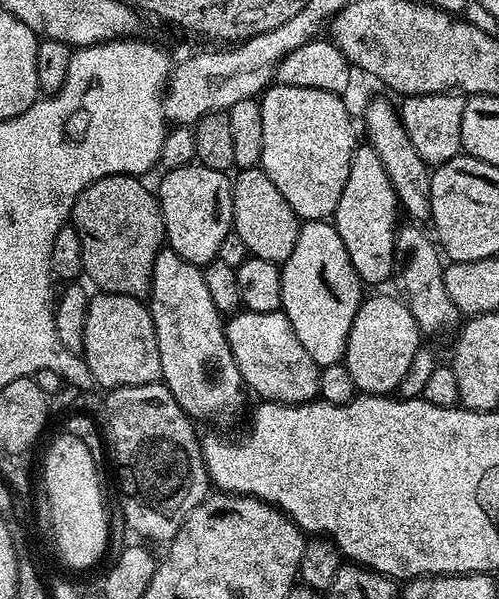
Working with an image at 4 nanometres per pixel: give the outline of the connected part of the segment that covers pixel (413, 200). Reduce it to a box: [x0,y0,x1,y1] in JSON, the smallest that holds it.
[366,99,432,220]

